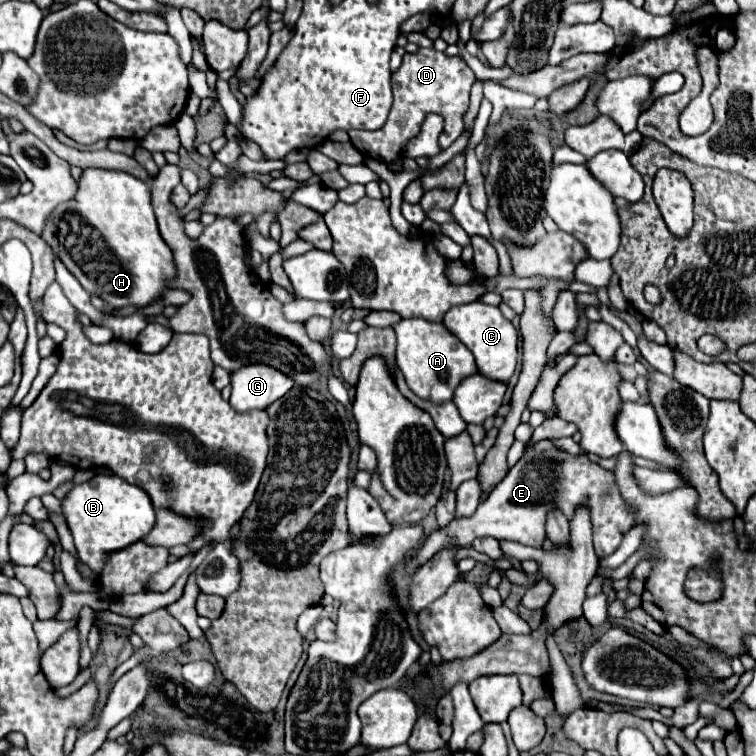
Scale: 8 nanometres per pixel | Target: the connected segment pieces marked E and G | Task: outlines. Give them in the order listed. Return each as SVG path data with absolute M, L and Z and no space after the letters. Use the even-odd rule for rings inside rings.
M542 440L534 446L526 446L524 456L508 470L506 478L484 498L484 502L472 516L452 520L448 526L434 530L424 540L424 544L420 544L418 552L408 562L408 572L416 572L422 564L430 560L430 556L436 556L440 550L452 546L468 548L472 540L480 536L492 536L496 540L512 540L540 548L546 536L546 512L552 508L560 508L570 518L574 506L582 500L588 502L592 512L594 548L600 554L600 558L610 556L618 548L622 536L634 526L634 514L620 498L612 470L604 470L596 462L590 462L586 454L568 456L550 446L548 440ZM548 496L554 504L548 502Z
M248 364L230 374L230 386L230 406L236 412L248 412L266 410L272 402L282 398L294 382L268 364Z

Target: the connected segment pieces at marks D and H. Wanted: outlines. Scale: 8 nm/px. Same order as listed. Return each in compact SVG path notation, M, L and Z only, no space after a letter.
M418 48L414 54L404 54L402 66L392 74L394 104L386 124L380 130L350 130L350 142L368 158L390 162L400 158L404 144L420 134L424 118L434 112L444 118L444 130L438 136L440 150L446 150L464 130L462 116L468 110L470 88L476 82L474 72L460 56L448 56L434 48Z
M86 168L78 180L76 196L60 204L60 208L52 210L52 216L48 216L42 238L64 262L64 266L76 276L82 288L90 294L100 296L112 308L124 308L130 304L144 308L146 304L160 298L160 294L166 290L166 280L176 274L172 250L158 232L148 184L120 170Z

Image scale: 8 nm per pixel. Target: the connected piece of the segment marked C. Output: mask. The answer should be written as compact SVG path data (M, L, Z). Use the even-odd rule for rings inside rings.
M480 300L452 306L444 316L444 326L460 338L460 342L474 354L478 372L484 374L490 380L508 382L508 378L514 374L516 358L518 358L518 330L512 326L510 320L506 320L496 306L488 306Z

